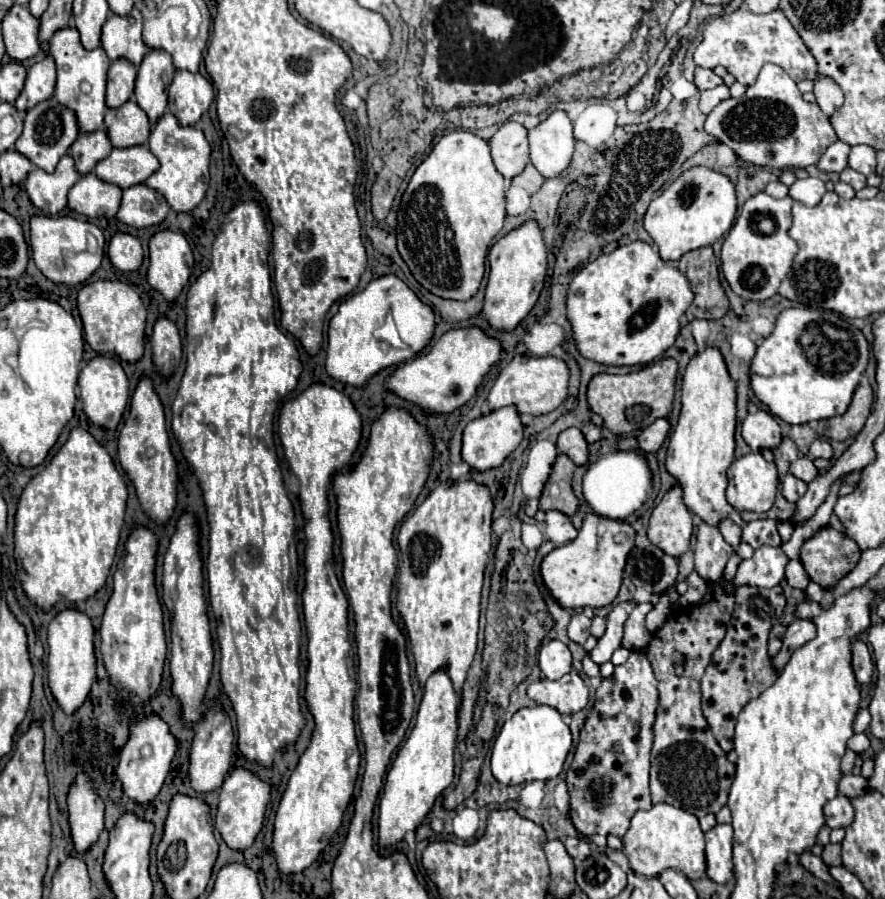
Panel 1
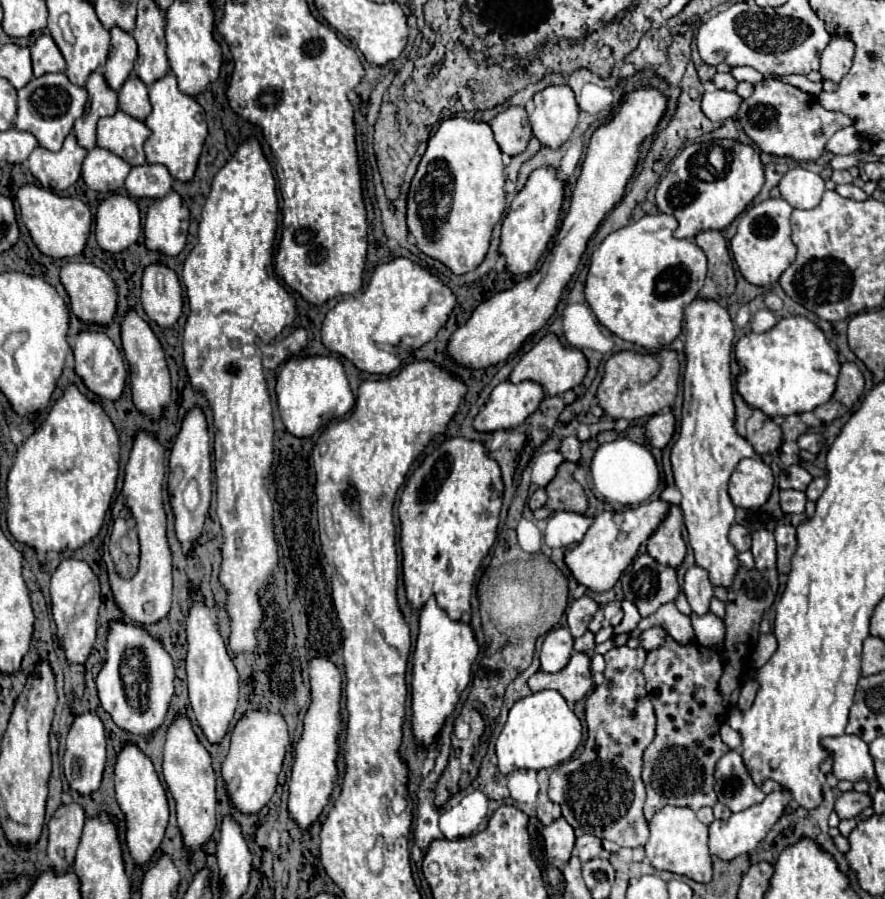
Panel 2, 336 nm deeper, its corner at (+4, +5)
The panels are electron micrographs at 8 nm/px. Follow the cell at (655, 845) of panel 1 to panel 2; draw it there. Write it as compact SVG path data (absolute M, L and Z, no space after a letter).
M666 806L654 814L650 820L650 840L644 846L646 856L650 858L656 870L668 870L680 876L688 876L696 882L712 880L712 860L708 852L708 826L696 818L696 812L690 808Z

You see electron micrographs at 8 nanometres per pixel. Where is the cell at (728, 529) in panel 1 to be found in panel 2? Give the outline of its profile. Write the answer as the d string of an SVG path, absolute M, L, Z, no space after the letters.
M734 524L734 526L730 528L728 540L734 544L734 548L736 548L738 552L750 550L750 532L748 532L744 526L740 526L740 524Z

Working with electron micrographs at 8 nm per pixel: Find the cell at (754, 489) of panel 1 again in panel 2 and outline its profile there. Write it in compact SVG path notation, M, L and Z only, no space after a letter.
M744 458L732 472L728 494L734 506L760 508L774 486L774 476L768 464L756 458Z

